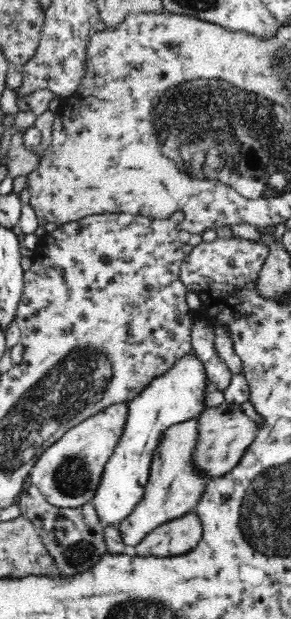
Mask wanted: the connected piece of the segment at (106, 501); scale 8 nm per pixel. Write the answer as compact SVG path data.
M183 354L181 358L167 373L161 374L155 378L147 387L143 388L135 398L128 401L127 422L123 428L123 434L117 442L113 454L106 462L103 476L97 487L95 496L91 503L95 507L99 519L105 524L117 524L123 521L129 514L134 512L135 506L143 498L146 482L149 480L151 472L151 463L162 441L163 433L170 429L170 426L184 423L193 419L198 419L200 414L206 409L204 398L206 395L207 369L196 354Z

